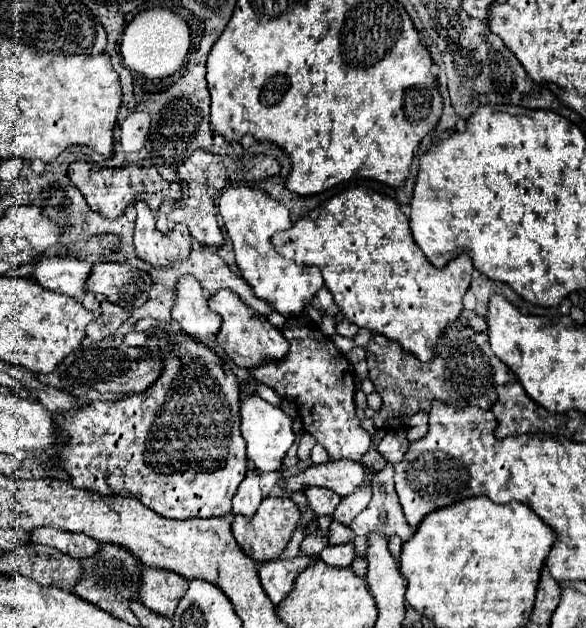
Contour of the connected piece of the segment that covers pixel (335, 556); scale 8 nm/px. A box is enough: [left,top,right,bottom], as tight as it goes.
[320,543,356,567]

